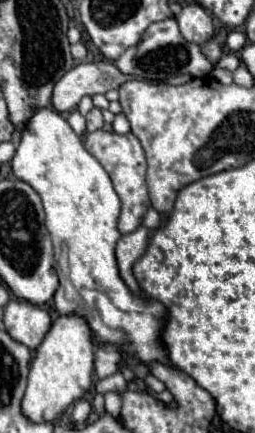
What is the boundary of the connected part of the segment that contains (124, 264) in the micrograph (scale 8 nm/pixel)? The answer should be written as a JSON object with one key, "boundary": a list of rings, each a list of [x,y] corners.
{"boundary":[[[141,225],[141,227],[137,227],[137,231],[133,231],[129,235],[123,235],[119,239],[119,243],[117,243],[117,249],[115,249],[121,279],[131,289],[133,295],[141,295],[141,289],[139,289],[139,285],[137,285],[131,269],[133,269],[133,263],[145,253],[147,239],[149,239],[149,229]]]}

